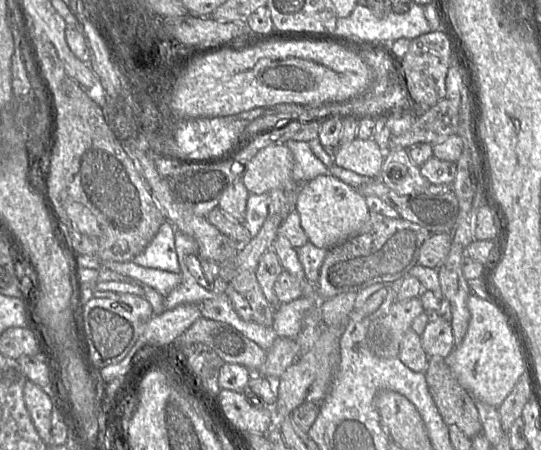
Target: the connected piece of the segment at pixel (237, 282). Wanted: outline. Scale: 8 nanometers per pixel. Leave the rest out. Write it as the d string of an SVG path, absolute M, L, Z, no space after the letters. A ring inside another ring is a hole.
M255 272L239 273L229 282L224 293L241 319L272 327L274 309L264 297Z

